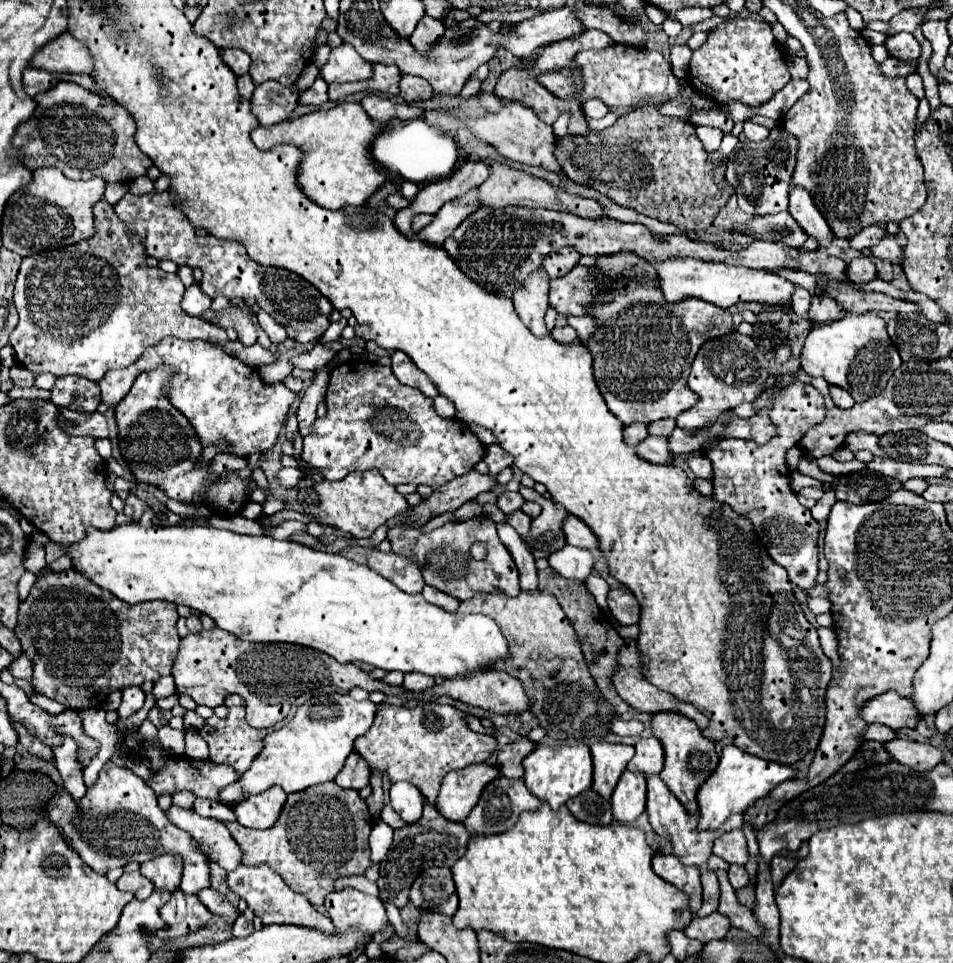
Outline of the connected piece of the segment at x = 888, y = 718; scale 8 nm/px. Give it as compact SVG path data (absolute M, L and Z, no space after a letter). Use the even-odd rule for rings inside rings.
M885 692L865 704L861 716L869 724L885 724L893 730L899 728L915 728L921 716L917 716L917 708L909 698L899 696L897 692Z

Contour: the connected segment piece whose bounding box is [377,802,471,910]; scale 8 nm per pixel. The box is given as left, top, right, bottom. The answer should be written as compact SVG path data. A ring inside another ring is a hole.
M425 802L425 810L419 822L395 830L393 844L385 856L385 860L379 866L379 898L381 902L391 902L399 910L409 904L409 888L413 880L431 866L453 866L461 856L465 856L465 846L469 842L469 832L461 822L449 822L437 808L429 806Z

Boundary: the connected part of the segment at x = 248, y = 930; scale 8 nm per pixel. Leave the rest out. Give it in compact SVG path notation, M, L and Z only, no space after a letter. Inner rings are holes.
M241 914L241 916L235 920L235 924L233 924L233 936L245 938L245 936L249 936L249 934L253 934L253 922L245 920L245 916Z

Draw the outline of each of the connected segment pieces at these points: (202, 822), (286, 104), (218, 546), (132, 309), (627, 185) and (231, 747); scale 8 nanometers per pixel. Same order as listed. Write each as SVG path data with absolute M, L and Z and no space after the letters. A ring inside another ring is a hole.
M171 806L167 816L169 820L173 820L173 824L187 830L199 844L205 844L209 848L209 856L213 856L213 860L227 872L233 872L233 868L241 864L241 848L223 822L201 818L193 810L183 810L175 806Z
M263 82L255 88L251 98L253 114L257 116L261 126L273 126L285 122L297 106L301 90L295 86L295 92L277 82Z
M147 508L143 512L141 520L133 520L133 522L127 522L127 524L121 524L121 526L115 526L111 530L89 528L89 532L85 534L85 540L75 542L71 546L67 546L67 544L61 544L61 546L65 548L65 554L73 560L73 568L77 572L89 576L91 582L109 590L113 596L121 598L123 602L137 604L137 602L147 602L147 600L165 600L165 602L173 602L177 606L183 604L183 606L189 606L195 612L207 614L209 618L215 620L215 624L221 630L237 634L239 638L243 638L247 642L291 642L291 644L301 644L301 646L321 650L321 652L329 654L331 658L335 658L337 662L363 662L363 664L371 664L375 668L383 668L387 672L391 672L391 670L421 672L421 674L441 676L441 678L481 672L491 662L507 656L507 642L505 642L501 630L497 628L497 624L489 616L471 614L471 616L459 618L457 614L449 614L449 612L441 610L439 606L429 604L421 594L405 594L393 582L379 576L375 570L361 566L361 564L355 564L353 560L349 560L341 554L319 552L319 550L313 550L305 544L291 542L291 540L275 540L275 538L265 536L265 534L263 536L247 536L247 534L235 534L235 532L227 532L227 530L219 530L219 528L211 528L211 526L155 526L152 522L154 516L153 510Z
M99 200L95 204L93 218L95 234L89 240L77 242L63 250L51 250L23 258L13 296L19 312L19 324L9 336L9 344L15 348L19 364L35 374L77 374L99 382L107 370L117 370L133 364L145 348L161 342L167 336L181 340L205 340L221 346L229 342L225 330L203 322L201 318L191 318L181 310L179 302L185 286L177 274L167 274L159 268L145 266L147 256L141 242L137 236L129 234L127 226L117 218L113 206L107 200Z
M649 104L621 116L611 128L603 132L589 132L587 136L563 136L557 142L555 156L563 168L563 174L569 176L573 182L595 188L619 206L637 210L661 222L675 224L681 230L707 230L733 192L731 186L729 192L721 192L715 186L713 172L717 164L707 162L709 154L703 150L703 144L695 134L695 126L683 124L677 118L663 116L655 110L655 106Z
M243 704L239 708L231 708L229 710L229 716L225 720L217 718L217 716L211 716L207 720L207 724L199 730L199 734L205 738L205 742L209 744L209 752L211 752L211 760L213 762L221 762L221 764L229 764L233 766L239 774L243 774L253 758L257 758L261 754L261 748L263 748L263 740L265 736L275 730L275 728L269 728L269 730L257 730L257 728L251 728L245 720L245 710L243 710Z

